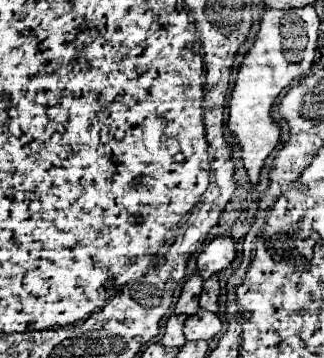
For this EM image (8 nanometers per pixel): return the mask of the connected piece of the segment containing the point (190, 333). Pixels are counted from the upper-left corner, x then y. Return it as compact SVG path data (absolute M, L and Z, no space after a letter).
M199 309L193 317L185 321L185 337L187 341L211 341L221 331L221 319L215 313Z

